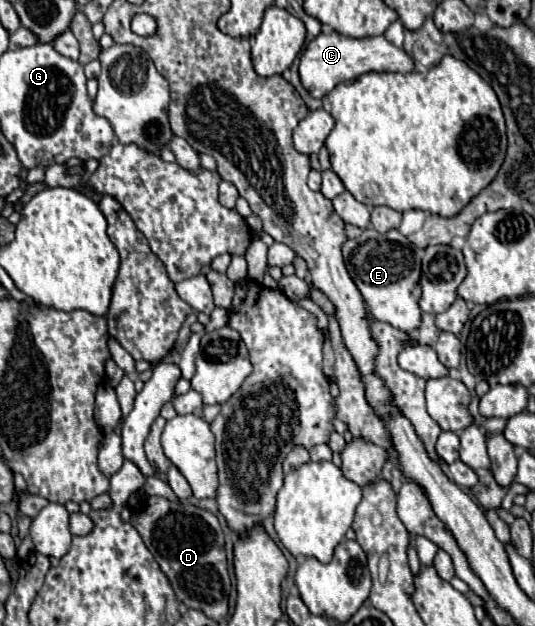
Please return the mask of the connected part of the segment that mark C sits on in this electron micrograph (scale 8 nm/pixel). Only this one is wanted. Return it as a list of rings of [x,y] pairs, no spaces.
[[[339,33],[329,35],[317,35],[307,49],[301,55],[299,63],[299,77],[303,87],[309,91],[311,97],[325,97],[337,83],[357,79],[363,73],[369,71],[399,71],[409,73],[413,71],[413,59],[393,43],[389,43],[385,37],[367,37],[367,39],[351,39]]]

